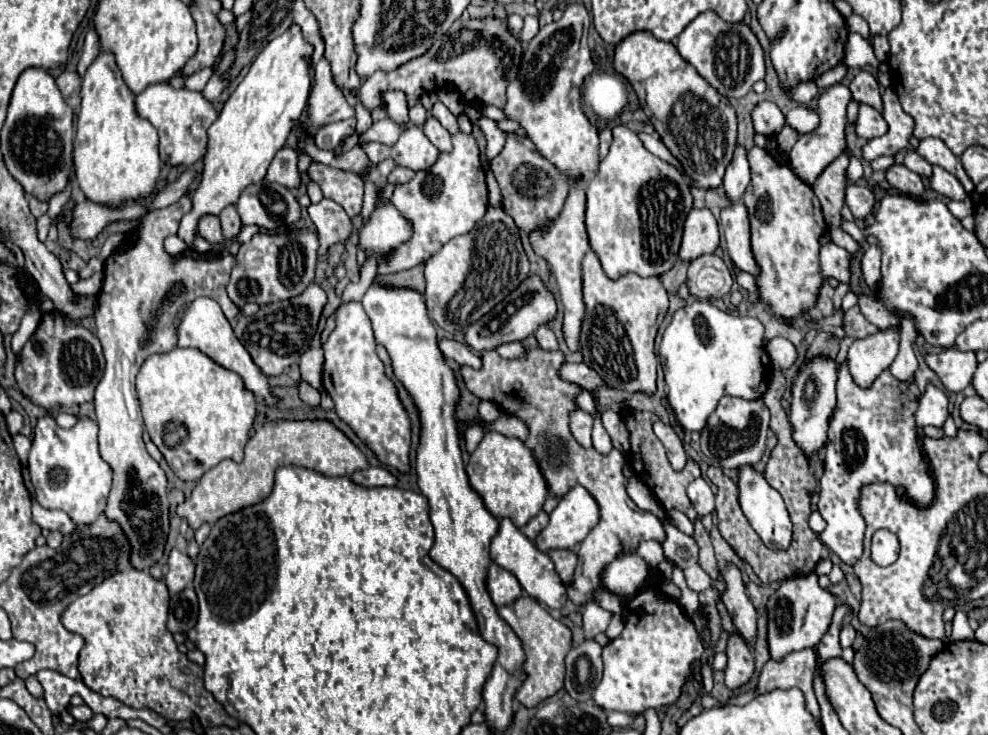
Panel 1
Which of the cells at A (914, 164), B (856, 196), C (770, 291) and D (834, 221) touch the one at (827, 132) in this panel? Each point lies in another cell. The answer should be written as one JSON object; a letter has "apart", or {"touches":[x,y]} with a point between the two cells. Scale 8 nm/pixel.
{"A":"apart","B":"apart","C":{"touches":[795,173]},"D":{"touches":[826,167]}}

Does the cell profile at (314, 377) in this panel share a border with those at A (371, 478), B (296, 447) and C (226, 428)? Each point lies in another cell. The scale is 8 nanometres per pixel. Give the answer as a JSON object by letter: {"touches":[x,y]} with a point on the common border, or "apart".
{"A":"apart","B":"apart","C":"apart"}

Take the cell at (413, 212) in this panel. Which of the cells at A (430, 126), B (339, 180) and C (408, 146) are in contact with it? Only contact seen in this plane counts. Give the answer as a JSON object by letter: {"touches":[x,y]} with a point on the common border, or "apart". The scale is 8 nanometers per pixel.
{"A":{"touches":[451,147]},"B":"apart","C":{"touches":[430,166]}}

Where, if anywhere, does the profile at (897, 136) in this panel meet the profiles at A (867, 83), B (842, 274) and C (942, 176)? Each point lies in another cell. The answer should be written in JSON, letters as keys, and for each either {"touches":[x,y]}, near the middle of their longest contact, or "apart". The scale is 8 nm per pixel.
{"A":{"touches":[882,103]},"B":"apart","C":"apart"}

